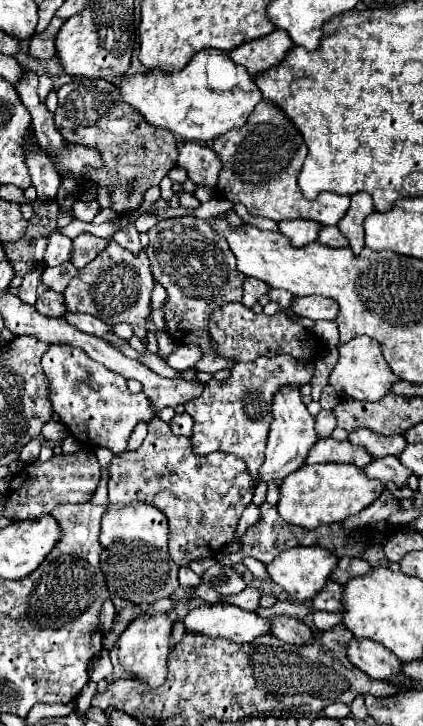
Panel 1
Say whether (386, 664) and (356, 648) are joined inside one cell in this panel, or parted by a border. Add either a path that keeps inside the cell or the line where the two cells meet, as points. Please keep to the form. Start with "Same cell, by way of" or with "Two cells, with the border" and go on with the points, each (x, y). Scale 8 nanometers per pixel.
Same cell, by way of (359, 663)

